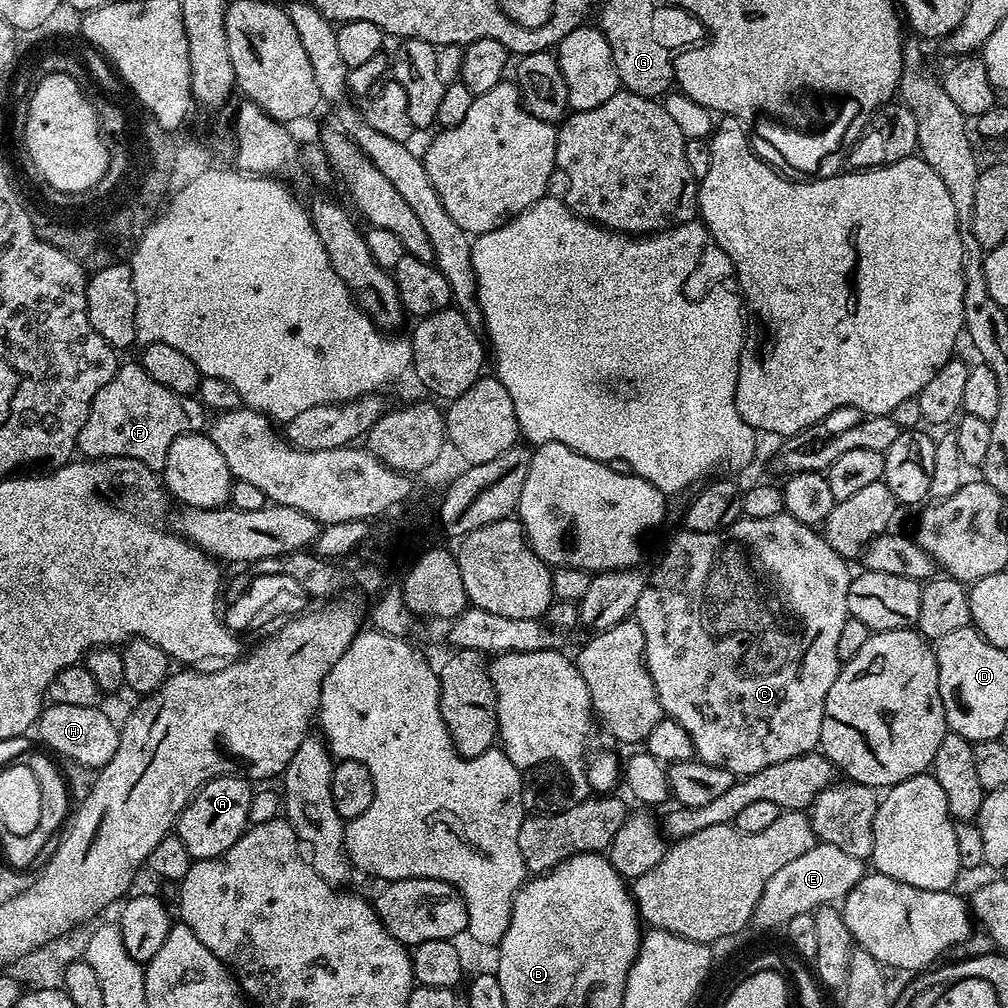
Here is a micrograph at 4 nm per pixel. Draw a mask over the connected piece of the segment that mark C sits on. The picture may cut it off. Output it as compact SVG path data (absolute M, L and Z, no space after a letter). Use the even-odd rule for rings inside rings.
M787 514L753 520L741 518L732 525L730 535L744 547L744 552L736 552L732 544L724 548L724 532L680 530L669 542L660 565L653 570L652 576L650 572L647 577L642 598L638 598L634 619L642 630L644 661L658 694L661 713L667 719L678 722L678 726L682 726L682 730L690 734L694 742L695 759L710 766L718 766L722 770L730 770L733 777L743 778L758 774L758 770L766 770L766 766L774 766L776 762L786 762L786 758L798 758L817 751L822 734L822 714L826 710L826 694L830 694L830 686L834 686L834 678L838 678L842 667L838 658L838 633L842 631L842 622L850 618L848 587L853 573L848 572L849 561L835 552L813 525L798 522ZM752 564L760 571L757 576L752 576ZM724 600L728 603L729 614L740 623L729 636L724 636Z

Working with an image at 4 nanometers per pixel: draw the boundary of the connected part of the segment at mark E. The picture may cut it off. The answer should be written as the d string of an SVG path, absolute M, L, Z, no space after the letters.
M817 842L813 848L806 850L806 854L782 866L782 870L766 882L766 890L762 890L762 898L758 898L754 924L760 928L776 928L779 924L780 927L786 926L790 918L798 914L815 913L817 908L835 905L843 901L854 886L858 886L865 874L865 861L854 858L854 854L846 854L846 850L838 850L838 846Z

